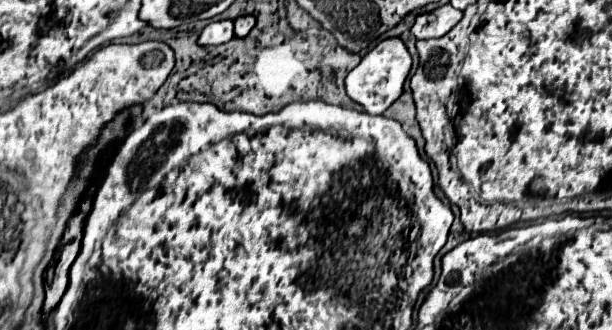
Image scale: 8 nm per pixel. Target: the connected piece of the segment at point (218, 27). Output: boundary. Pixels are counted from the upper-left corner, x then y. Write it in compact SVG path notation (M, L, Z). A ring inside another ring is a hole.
M216 21L216 23L208 23L204 27L204 31L200 33L198 37L198 45L206 47L206 45L222 45L222 43L228 43L232 39L232 33L234 31L234 25L232 21Z

